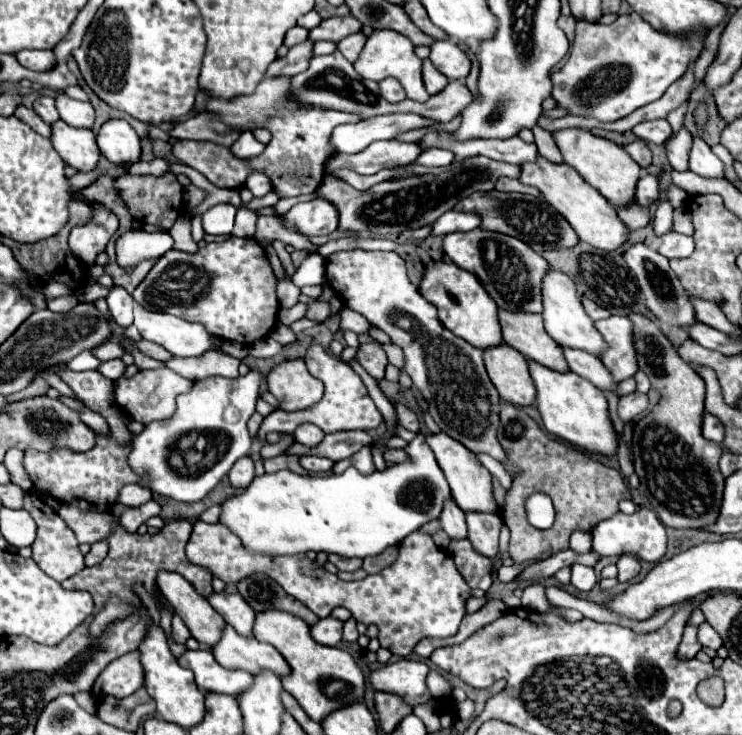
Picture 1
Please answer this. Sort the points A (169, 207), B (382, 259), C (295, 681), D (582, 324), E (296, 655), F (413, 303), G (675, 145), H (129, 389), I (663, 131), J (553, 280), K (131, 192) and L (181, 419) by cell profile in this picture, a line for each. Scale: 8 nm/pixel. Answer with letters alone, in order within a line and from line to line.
A K
B F
C E
D J
G
H
I
L

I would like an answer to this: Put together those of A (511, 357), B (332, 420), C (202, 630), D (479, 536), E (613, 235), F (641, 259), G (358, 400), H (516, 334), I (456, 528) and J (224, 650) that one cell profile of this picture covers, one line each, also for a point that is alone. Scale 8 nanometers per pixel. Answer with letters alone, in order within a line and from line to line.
A
B G
C
D
E
F
H
I
J

